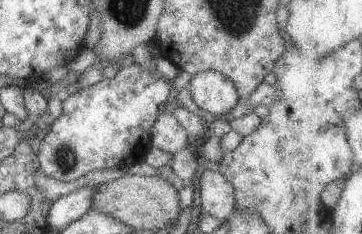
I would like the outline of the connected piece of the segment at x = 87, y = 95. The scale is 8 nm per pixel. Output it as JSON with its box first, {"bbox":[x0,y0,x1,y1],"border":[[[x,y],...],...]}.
{"bbox":[35,63,171,183],"border":[[[134,63],[121,68],[113,78],[101,80],[65,98],[62,102],[63,114],[50,126],[43,141],[35,143],[42,172],[68,183],[87,177],[92,171],[121,169],[125,166],[130,168],[137,162],[143,163],[143,156],[152,148],[151,130],[160,116],[159,106],[171,94],[169,83],[169,75],[164,68],[154,71]]]}

